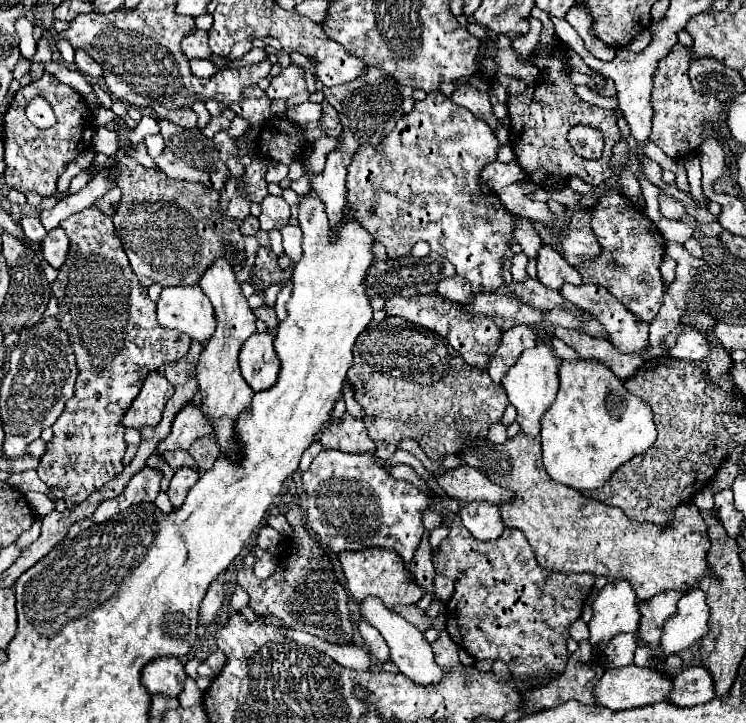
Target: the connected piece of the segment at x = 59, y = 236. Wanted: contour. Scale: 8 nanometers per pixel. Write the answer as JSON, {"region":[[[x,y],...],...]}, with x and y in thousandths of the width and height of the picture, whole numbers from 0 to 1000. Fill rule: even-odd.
{"region":[[[78,314],[78,317],[67,320],[67,322],[62,325],[62,331],[56,331],[56,353],[59,353],[59,358],[62,358],[70,369],[78,372],[78,369],[86,364],[86,358],[88,358],[91,339],[94,339],[94,333],[91,333],[88,322]]]}

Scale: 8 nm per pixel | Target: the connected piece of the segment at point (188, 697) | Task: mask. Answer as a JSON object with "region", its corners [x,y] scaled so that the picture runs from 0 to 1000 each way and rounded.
{"region":[[[249,936],[249,945],[247,945],[247,953],[244,959],[239,961],[241,967],[241,975],[244,978],[263,978],[263,975],[271,975],[271,967],[273,967],[273,959],[265,953],[263,942]]]}

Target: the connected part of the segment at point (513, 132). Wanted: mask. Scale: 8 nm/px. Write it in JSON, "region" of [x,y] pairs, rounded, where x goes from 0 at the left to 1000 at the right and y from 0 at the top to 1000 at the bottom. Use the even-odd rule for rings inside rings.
{"region":[[[751,54],[732,71],[716,68],[705,87],[697,84],[694,73],[681,68],[665,68],[660,57],[651,57],[651,71],[641,76],[643,104],[662,115],[668,112],[681,123],[681,159],[684,159],[684,201],[692,212],[694,228],[705,237],[705,248],[716,256],[737,264],[753,264],[761,256],[764,242],[780,245],[786,253],[810,253],[820,242],[820,206],[831,195],[831,178],[826,170],[823,151],[807,151],[783,142],[772,129],[761,107],[761,90],[756,79],[756,62]],[[786,170],[802,176],[810,187],[810,212],[802,223],[783,223],[764,209],[759,184],[775,173]]]}

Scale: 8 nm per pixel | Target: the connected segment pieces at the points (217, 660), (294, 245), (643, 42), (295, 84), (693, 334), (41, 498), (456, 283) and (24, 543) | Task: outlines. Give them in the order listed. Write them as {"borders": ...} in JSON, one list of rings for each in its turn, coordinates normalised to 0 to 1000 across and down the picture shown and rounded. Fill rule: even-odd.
{"borders":[[[[290,900],[284,903],[279,911],[276,911],[276,920],[284,925],[287,934],[292,934],[292,928],[300,923],[300,914],[303,914],[303,906],[298,900]]],[[[383,311],[378,320],[378,336],[381,336],[381,350],[397,361],[399,355],[405,355],[405,344],[402,344],[402,333],[405,333],[405,320],[399,311]]],[[[861,43],[858,48],[853,48],[853,54],[847,54],[845,59],[842,59],[842,71],[850,71],[850,73],[855,73],[855,71],[861,71],[869,59],[871,59],[871,54],[874,54],[874,48],[871,48],[871,43]]],[[[389,90],[383,95],[375,98],[373,107],[365,109],[362,120],[357,123],[357,134],[362,137],[386,137],[397,129],[410,126],[410,112],[405,107],[405,93],[399,90]]],[[[920,455],[912,458],[909,472],[903,480],[895,483],[898,494],[903,497],[922,497],[922,499],[941,499],[949,494],[952,483],[949,483],[949,472],[946,466],[941,466],[936,458],[930,455]]],[[[35,682],[35,693],[46,704],[46,710],[54,712],[54,715],[59,715],[59,712],[64,712],[64,710],[70,710],[75,704],[72,696],[59,682]]],[[[609,380],[603,386],[595,386],[590,394],[587,394],[587,405],[592,411],[601,411],[601,414],[609,414],[614,419],[633,419],[633,400],[630,400],[630,391],[625,386],[619,386],[617,380]]],[[[51,715],[48,718],[48,723],[38,732],[38,734],[32,734],[24,746],[21,746],[21,757],[27,757],[27,759],[35,759],[38,754],[43,754],[51,743],[54,743],[54,723],[56,723],[56,718]]]]}

